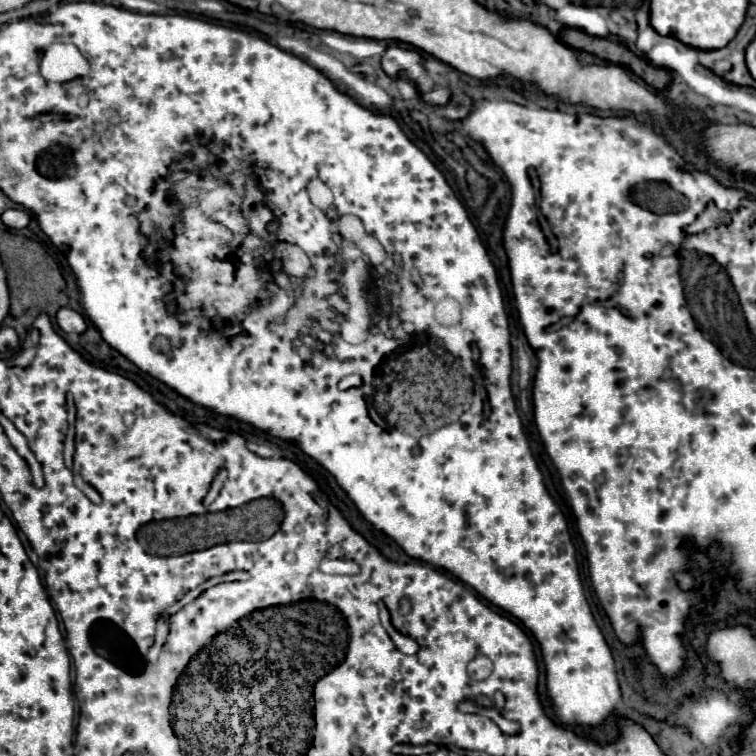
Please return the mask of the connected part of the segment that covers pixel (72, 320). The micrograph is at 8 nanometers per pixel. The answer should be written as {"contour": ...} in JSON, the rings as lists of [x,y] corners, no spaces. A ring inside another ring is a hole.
{"contour":[[[62,307],[56,313],[56,323],[64,333],[84,333],[84,329],[86,329],[84,317],[70,307]]]}

